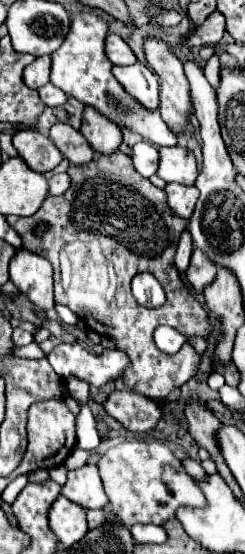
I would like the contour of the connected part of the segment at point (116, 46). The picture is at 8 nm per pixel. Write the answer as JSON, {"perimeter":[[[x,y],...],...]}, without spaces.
{"perimeter":[[[109,33],[105,39],[105,53],[113,65],[133,65],[137,57],[129,49],[129,45],[115,33]]]}

